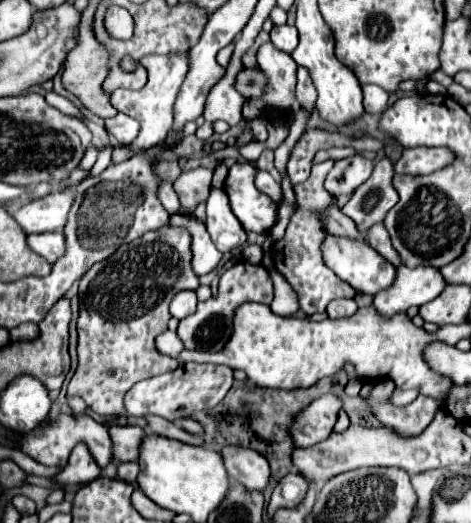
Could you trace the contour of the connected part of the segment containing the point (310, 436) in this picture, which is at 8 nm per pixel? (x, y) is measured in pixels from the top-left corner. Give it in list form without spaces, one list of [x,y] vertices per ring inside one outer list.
[[[326,393],[314,399],[312,405],[304,407],[298,415],[294,415],[292,429],[288,429],[294,447],[296,449],[312,447],[314,443],[326,439],[334,429],[340,409],[342,409],[342,399],[334,393]]]

